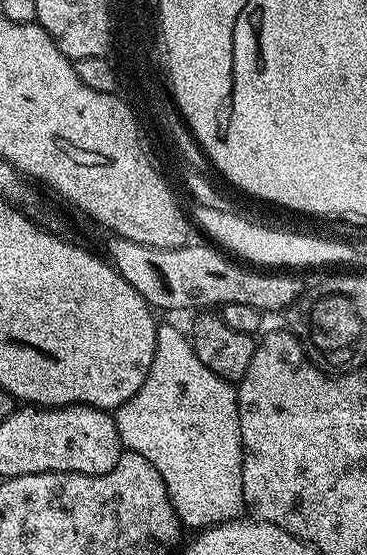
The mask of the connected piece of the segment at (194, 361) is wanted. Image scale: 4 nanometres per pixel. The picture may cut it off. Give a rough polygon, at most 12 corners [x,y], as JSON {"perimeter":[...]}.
{"perimeter":[[158,323],[116,409],[186,529],[238,519],[237,389]]}

